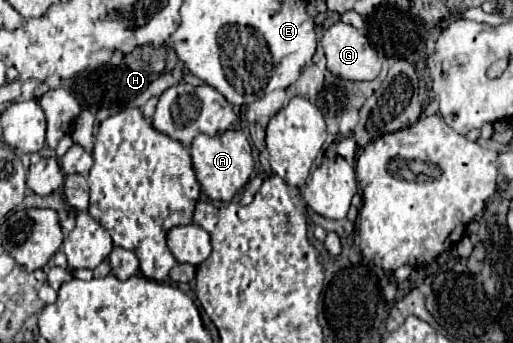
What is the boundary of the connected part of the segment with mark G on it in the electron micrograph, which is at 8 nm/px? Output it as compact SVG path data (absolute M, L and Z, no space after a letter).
M345 23L331 25L321 37L327 69L337 77L351 81L369 81L381 73L381 61L355 27Z

